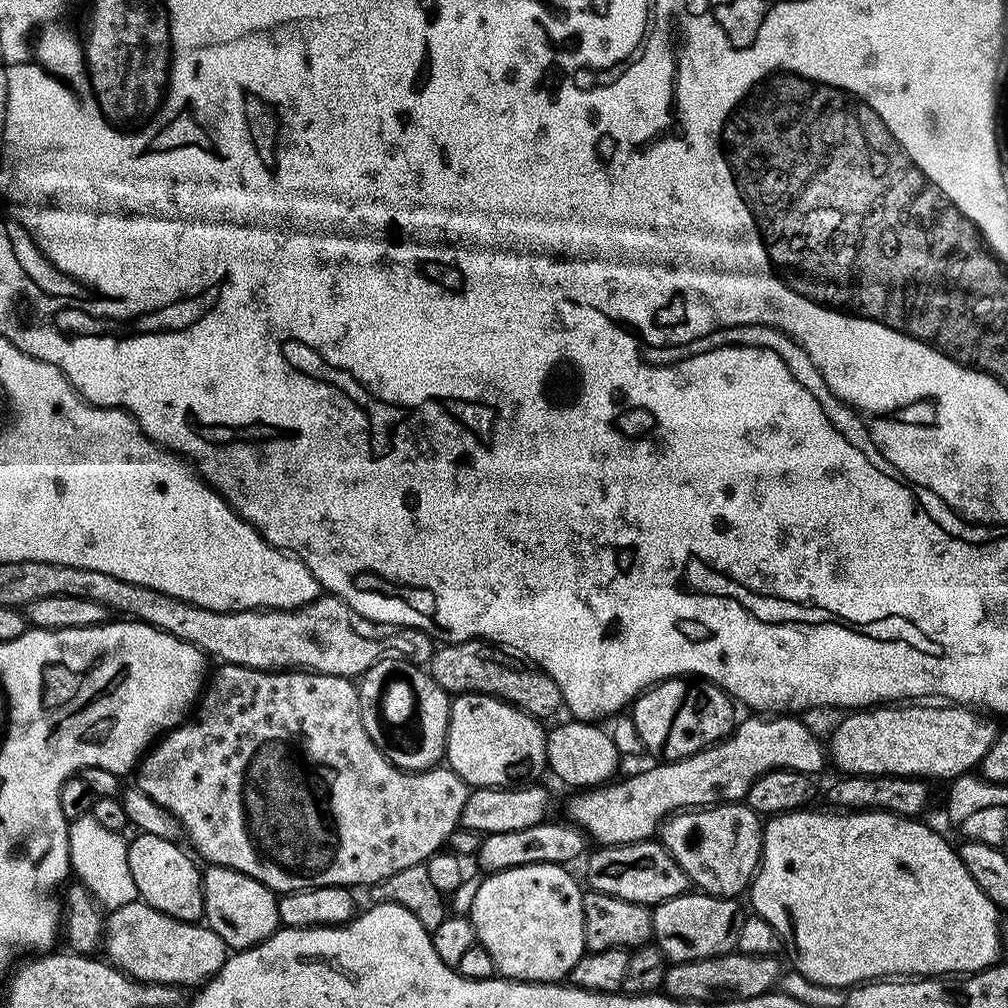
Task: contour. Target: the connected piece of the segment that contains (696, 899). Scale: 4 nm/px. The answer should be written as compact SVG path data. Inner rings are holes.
M689 890L652 908L652 940L664 959L673 964L694 962L737 951L742 911L735 899Z

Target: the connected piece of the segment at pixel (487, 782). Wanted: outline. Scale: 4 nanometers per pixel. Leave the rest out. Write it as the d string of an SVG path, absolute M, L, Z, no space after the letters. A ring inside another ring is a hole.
M461 692L451 697L448 706L448 747L446 764L457 772L472 788L511 788L521 782L531 781L541 771L545 771L546 758L545 725L536 717L526 714L520 708L499 700L496 696L487 696L477 692Z

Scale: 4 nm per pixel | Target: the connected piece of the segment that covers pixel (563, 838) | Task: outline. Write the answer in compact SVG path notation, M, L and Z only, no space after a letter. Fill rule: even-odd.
M545 822L526 826L526 830L509 830L502 834L484 836L475 852L474 860L480 863L481 873L484 874L510 870L518 866L534 866L535 864L571 865L571 860L578 859L577 861L579 861L585 855L586 837L575 824L563 823Z

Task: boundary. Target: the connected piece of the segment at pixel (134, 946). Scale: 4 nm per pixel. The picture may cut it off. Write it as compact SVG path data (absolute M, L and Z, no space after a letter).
M139 898L111 909L104 922L103 959L141 984L175 984L181 990L195 989L216 976L229 955L230 949L207 923L170 918L170 914L154 910L154 906Z

